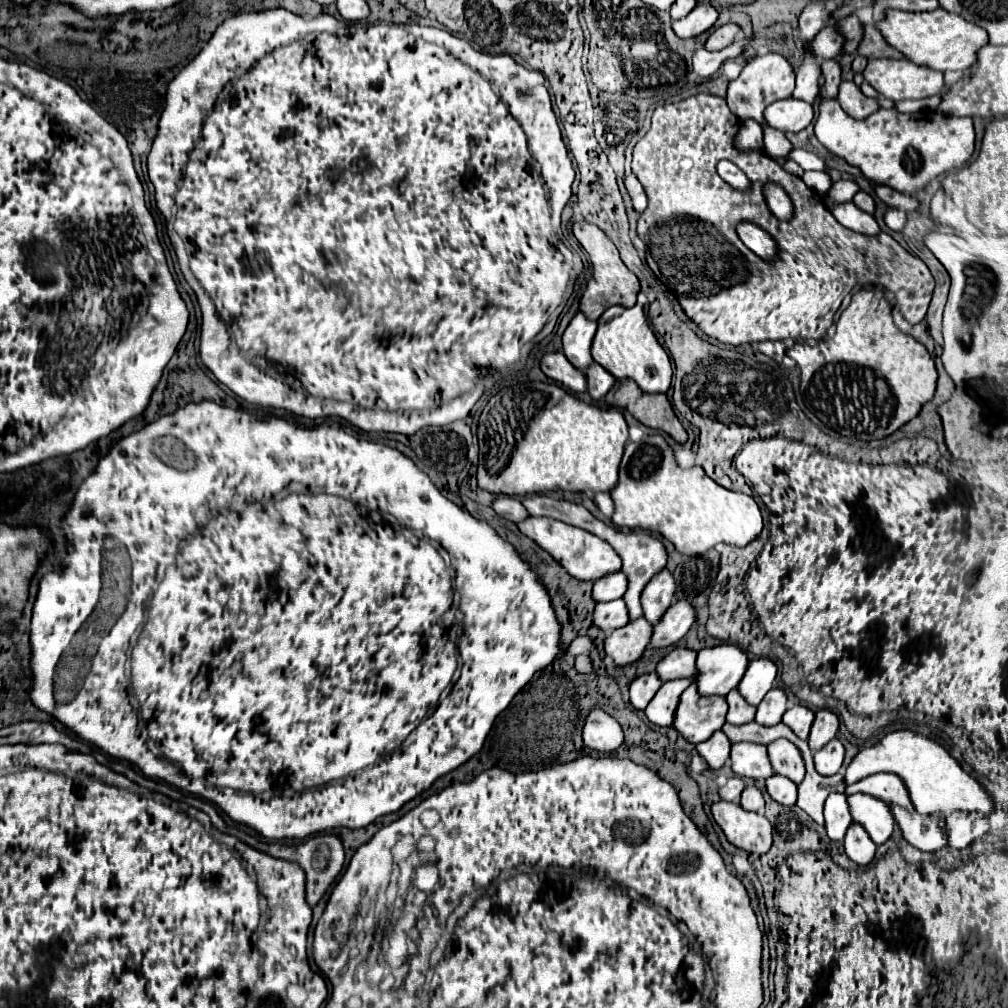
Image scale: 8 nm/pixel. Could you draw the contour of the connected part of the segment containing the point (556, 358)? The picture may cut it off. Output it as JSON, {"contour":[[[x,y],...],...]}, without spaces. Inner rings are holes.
{"contour":[[[551,352],[541,358],[541,370],[547,378],[561,382],[571,392],[585,392],[585,376],[561,352]]]}

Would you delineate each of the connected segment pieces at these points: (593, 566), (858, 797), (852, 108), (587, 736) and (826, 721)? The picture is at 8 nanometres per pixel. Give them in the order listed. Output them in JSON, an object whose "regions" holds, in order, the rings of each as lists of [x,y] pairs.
{"regions":[[[[535,516],[521,522],[519,530],[525,532],[531,540],[535,540],[543,550],[547,550],[577,580],[595,582],[601,576],[609,576],[609,574],[621,570],[621,558],[617,556],[617,552],[605,540],[597,538],[595,534],[591,534],[587,530],[563,524],[553,518],[535,518]]],[[[853,794],[849,796],[849,806],[853,820],[865,826],[875,844],[885,844],[889,840],[897,824],[893,822],[893,812],[889,812],[885,802],[869,794]]],[[[841,82],[839,84],[837,102],[853,118],[867,118],[869,114],[873,114],[873,112],[879,110],[877,100],[863,96],[861,90],[859,90],[859,86],[855,86],[853,82]]],[[[595,708],[585,720],[583,740],[597,752],[613,752],[623,744],[623,730],[615,718]]],[[[819,710],[815,714],[815,722],[811,726],[811,734],[809,734],[809,748],[813,752],[817,752],[819,748],[823,748],[829,740],[835,738],[839,730],[839,718],[829,712],[829,710]]]]}

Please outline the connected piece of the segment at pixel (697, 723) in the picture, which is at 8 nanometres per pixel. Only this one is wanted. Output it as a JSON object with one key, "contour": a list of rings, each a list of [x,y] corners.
{"contour":[[[691,684],[681,696],[673,726],[687,742],[699,744],[711,738],[713,732],[721,730],[725,724],[725,714],[727,702],[721,696],[701,696],[697,686]]]}

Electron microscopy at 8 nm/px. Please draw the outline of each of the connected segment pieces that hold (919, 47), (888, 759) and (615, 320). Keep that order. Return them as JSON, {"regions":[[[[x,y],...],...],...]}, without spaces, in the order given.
{"regions":[[[[937,8],[933,12],[901,12],[901,10],[885,10],[885,18],[875,22],[877,30],[885,38],[885,42],[899,50],[909,62],[917,66],[927,66],[937,72],[957,70],[965,72],[973,62],[975,54],[981,46],[987,44],[987,32],[957,14],[945,12]]],[[[909,730],[891,732],[875,746],[861,750],[847,766],[845,782],[853,784],[875,772],[893,772],[901,776],[909,790],[913,806],[921,814],[941,814],[941,812],[949,814],[953,810],[993,814],[993,802],[987,796],[987,792],[977,784],[977,780],[971,778],[967,772],[963,772],[961,766],[949,756],[949,752],[943,746],[921,734]]],[[[641,304],[633,308],[611,306],[605,314],[597,320],[599,328],[593,340],[593,360],[601,364],[609,374],[615,378],[633,378],[643,392],[667,392],[673,378],[673,368],[669,362],[667,352],[657,342],[647,314]]]]}

